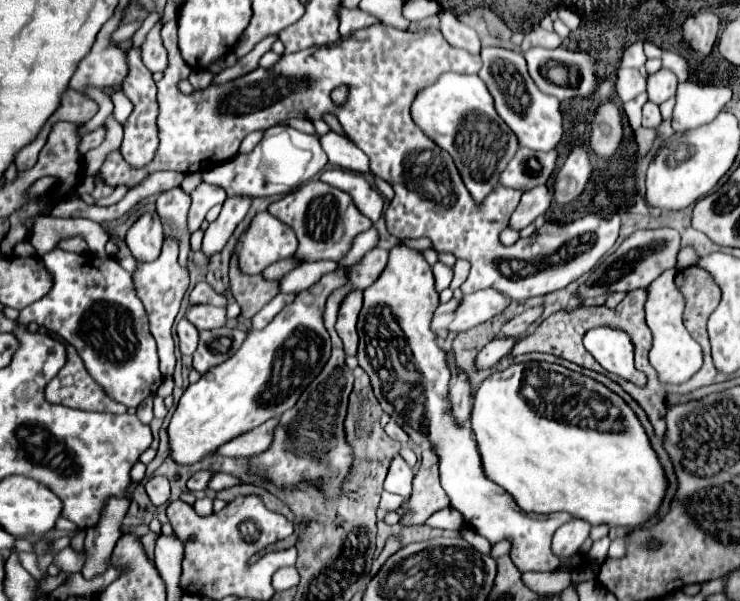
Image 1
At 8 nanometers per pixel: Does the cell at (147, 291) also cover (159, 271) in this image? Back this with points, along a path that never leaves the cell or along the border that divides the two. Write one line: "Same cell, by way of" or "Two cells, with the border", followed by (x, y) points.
Same cell, by way of (160, 284)

